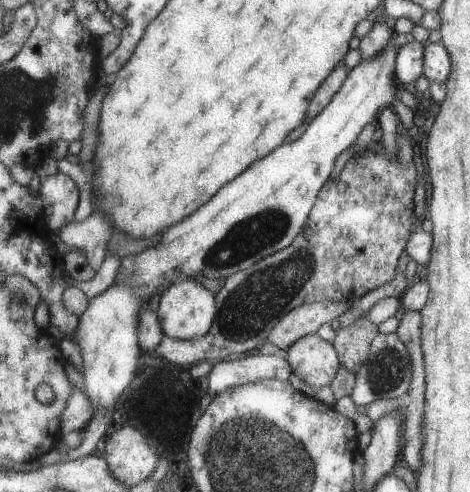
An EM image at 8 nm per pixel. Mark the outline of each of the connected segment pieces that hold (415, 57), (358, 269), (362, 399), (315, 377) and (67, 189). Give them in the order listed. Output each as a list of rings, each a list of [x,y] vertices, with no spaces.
[[[415,40],[400,48],[396,62],[396,78],[400,86],[415,83],[424,75],[425,49],[423,43]]]
[[[405,133],[397,135],[396,160],[389,160],[385,151],[375,153],[367,151],[362,157],[351,157],[344,169],[322,188],[318,200],[311,211],[308,223],[301,234],[283,250],[269,255],[262,261],[227,278],[219,290],[219,314],[215,326],[199,338],[176,339],[165,337],[154,351],[168,362],[177,366],[192,367],[208,360],[225,360],[231,354],[247,354],[259,349],[270,336],[270,332],[294,308],[305,303],[344,301],[367,294],[389,282],[401,256],[406,251],[410,238],[417,230],[415,216],[415,190],[417,190],[417,166],[413,157],[417,155],[415,142]]]
[[[398,331],[379,333],[378,337],[371,343],[370,357],[364,371],[357,375],[351,398],[355,402],[355,406],[365,406],[365,404],[380,398],[403,398],[410,389],[413,374],[414,366],[412,365],[411,353]]]
[[[317,333],[300,338],[291,348],[287,349],[287,356],[294,374],[309,385],[316,387],[331,384],[342,366],[334,343],[322,339]]]
[[[57,172],[54,175],[46,176],[44,180],[40,180],[37,191],[45,202],[45,224],[51,232],[59,237],[59,233],[74,221],[73,218],[75,218],[75,212],[79,206],[79,186],[73,178]]]

